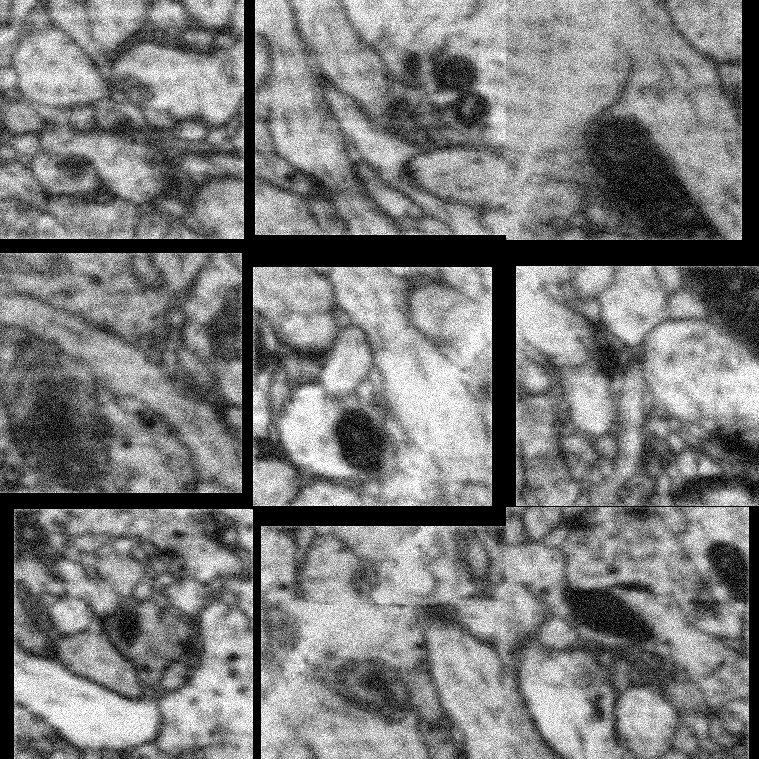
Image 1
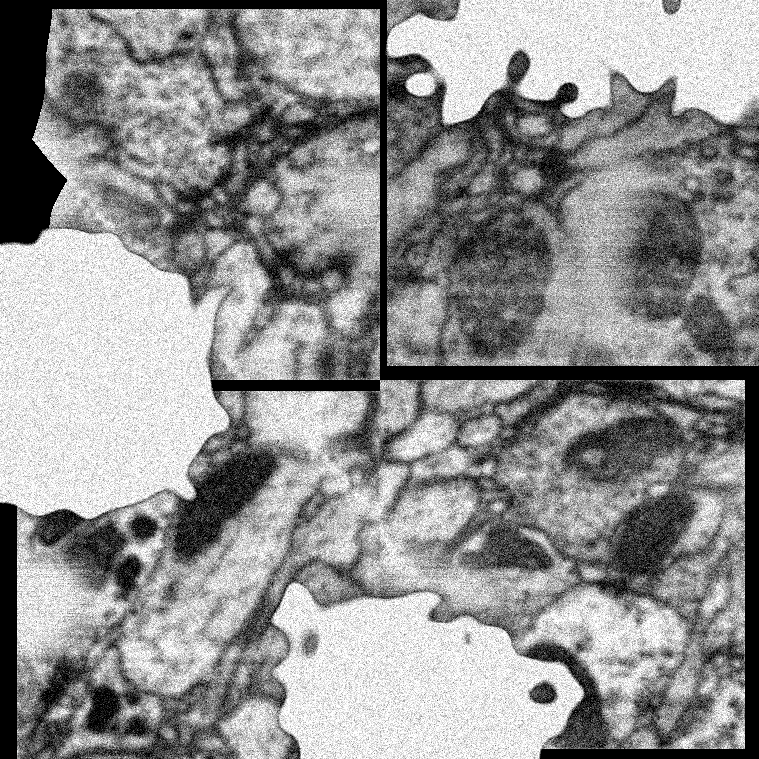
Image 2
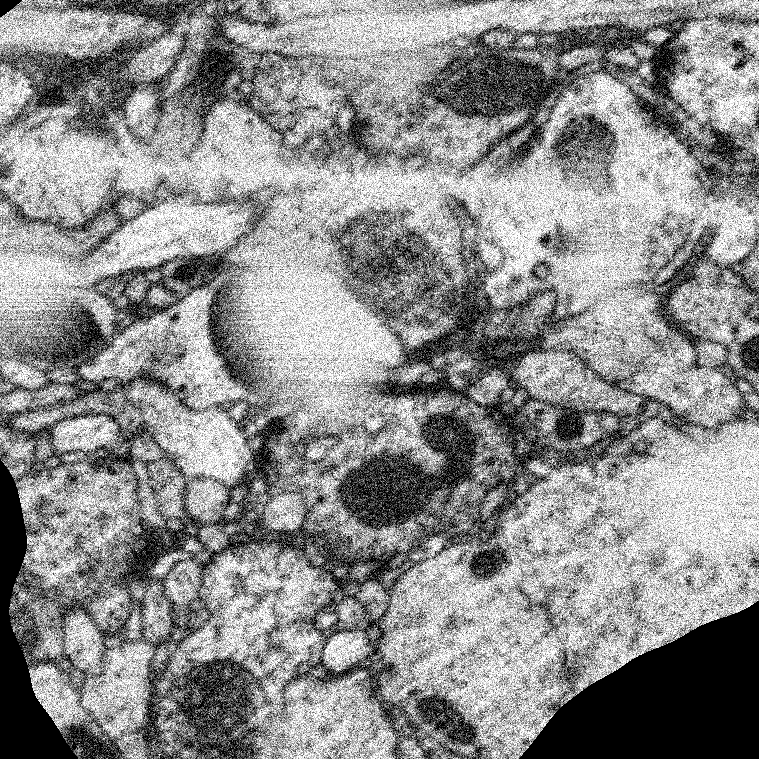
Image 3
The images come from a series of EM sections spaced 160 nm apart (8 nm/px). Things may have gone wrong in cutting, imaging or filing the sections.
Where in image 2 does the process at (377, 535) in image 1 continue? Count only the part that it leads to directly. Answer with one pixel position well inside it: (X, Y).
(435, 516)

